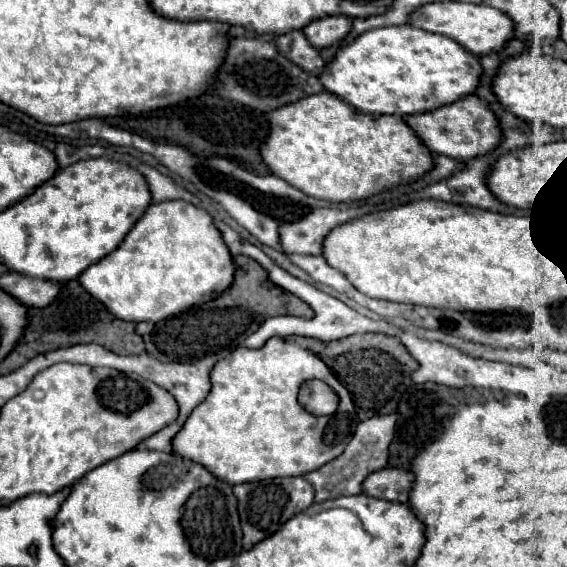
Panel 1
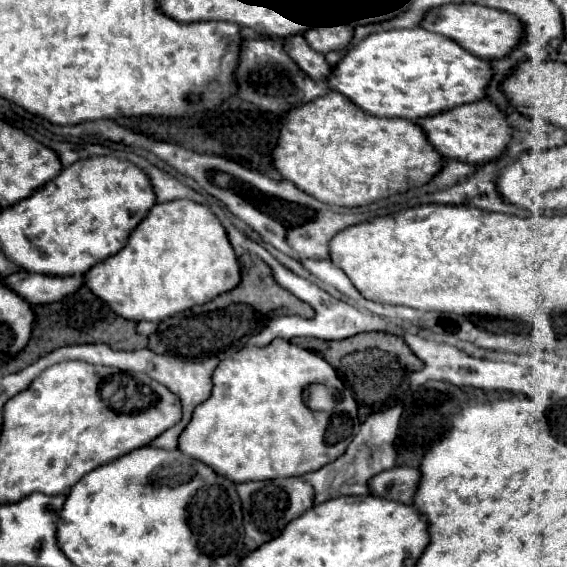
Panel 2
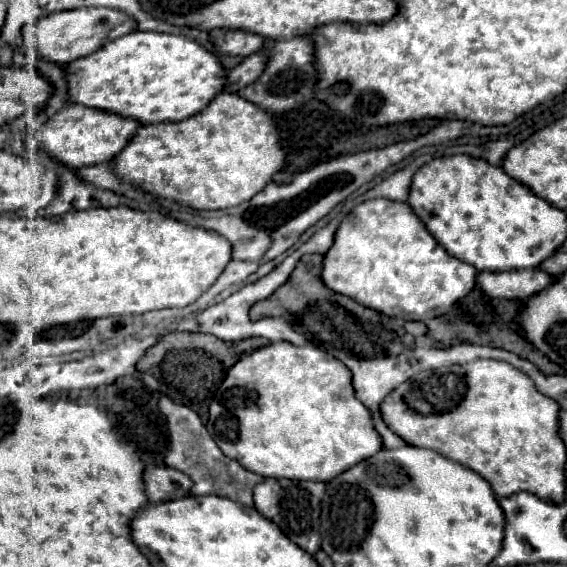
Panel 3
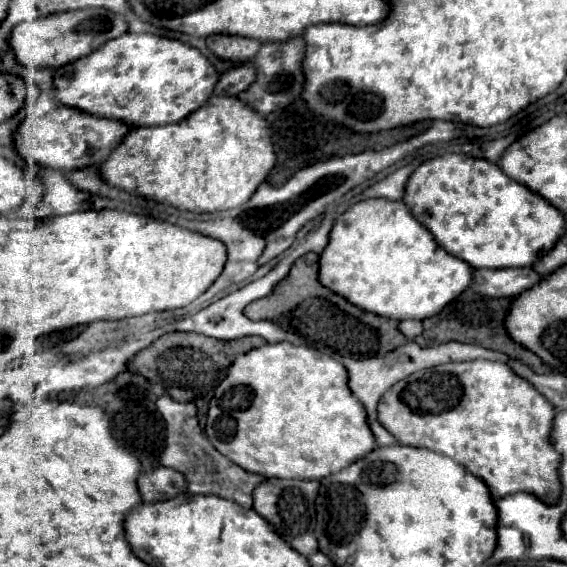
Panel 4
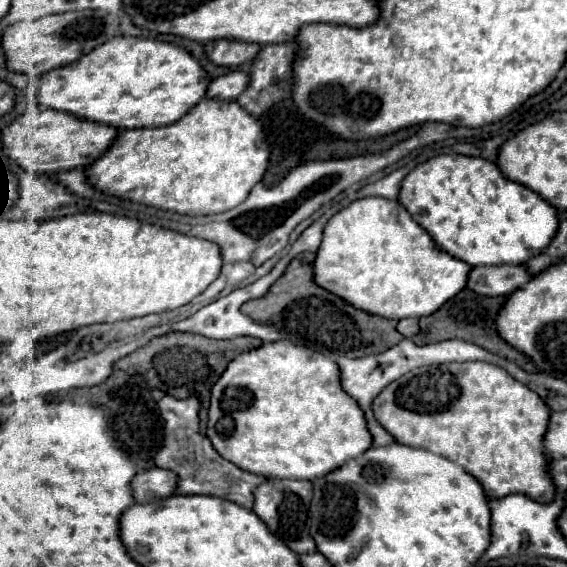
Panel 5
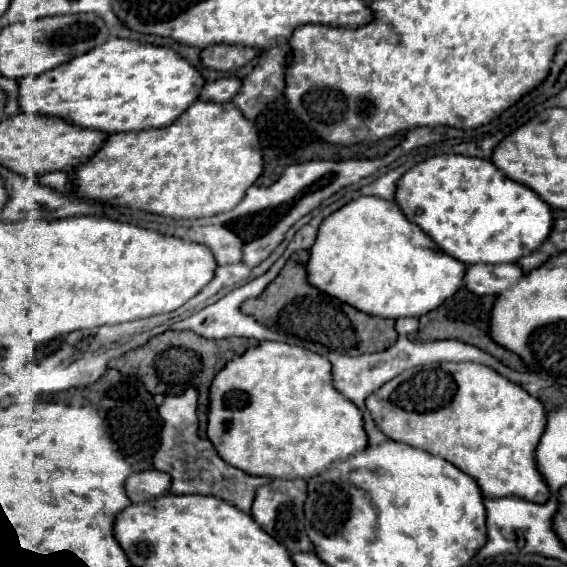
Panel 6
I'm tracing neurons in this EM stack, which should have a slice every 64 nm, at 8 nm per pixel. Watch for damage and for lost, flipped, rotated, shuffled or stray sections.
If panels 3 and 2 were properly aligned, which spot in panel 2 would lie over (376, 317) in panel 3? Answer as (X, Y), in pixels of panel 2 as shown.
(190, 317)

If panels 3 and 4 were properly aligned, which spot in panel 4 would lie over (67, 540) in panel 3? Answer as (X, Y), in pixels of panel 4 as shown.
(67, 540)

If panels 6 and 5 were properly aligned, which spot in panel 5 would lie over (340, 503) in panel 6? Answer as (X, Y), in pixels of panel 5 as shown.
(340, 503)

